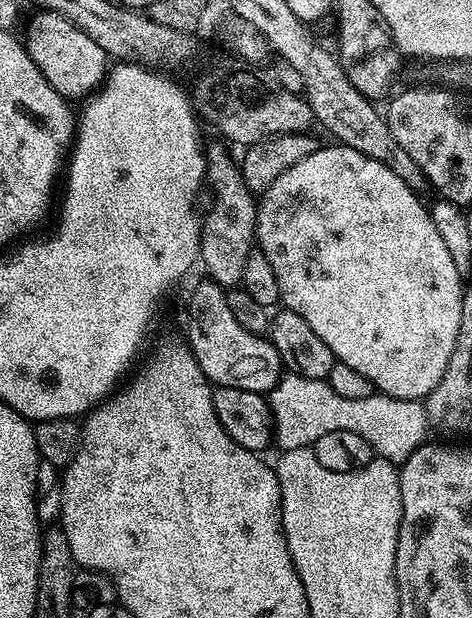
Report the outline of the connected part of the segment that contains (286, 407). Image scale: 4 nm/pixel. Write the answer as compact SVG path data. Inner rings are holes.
M291 373L277 378L276 385L270 392L270 406L274 424L274 443L280 451L311 447L318 441L318 437L322 437L322 433L349 431L358 433L358 437L362 437L362 441L370 444L379 458L402 465L418 448L424 446L426 442L424 434L429 434L430 431L428 414L424 412L423 402L414 399L395 399L379 393L374 393L370 397L362 397L358 401L350 401L348 397L338 397L338 393L334 393L334 389L330 389L330 385L325 380L311 379Z

